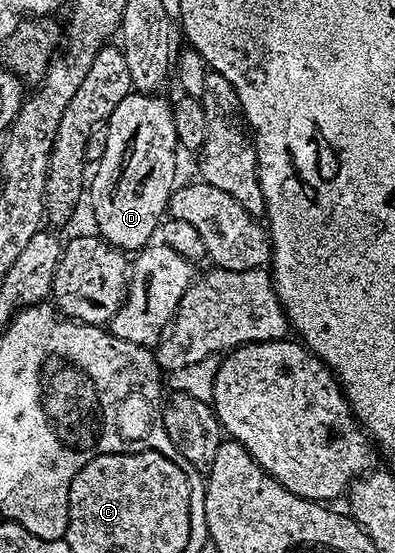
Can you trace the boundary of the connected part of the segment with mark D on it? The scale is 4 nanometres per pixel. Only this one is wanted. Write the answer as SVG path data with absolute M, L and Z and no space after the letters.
M133 91L106 122L106 154L90 176L95 231L108 243L132 254L157 235L168 211L168 199L176 180L176 140L173 105L160 94Z

